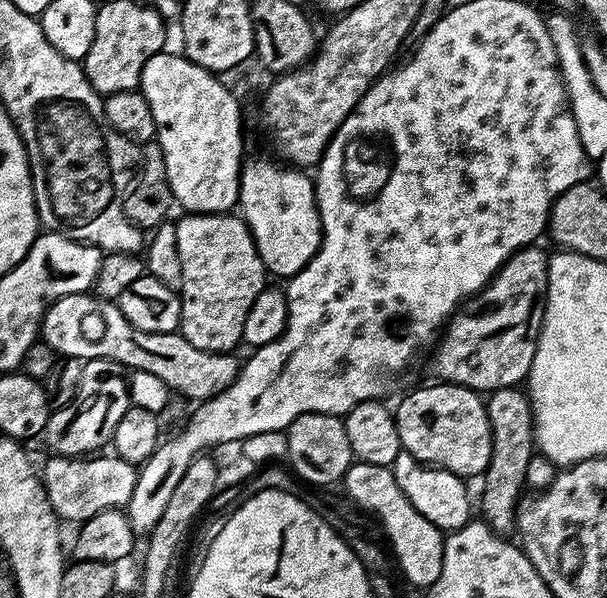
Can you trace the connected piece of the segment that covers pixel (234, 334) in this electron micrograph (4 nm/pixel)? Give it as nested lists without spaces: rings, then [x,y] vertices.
[[[190,212],[181,215],[181,217],[181,220],[175,221],[176,233],[178,234],[178,259],[182,261],[182,286],[178,290],[180,293],[180,327],[178,331],[186,338],[186,342],[190,342],[190,346],[198,346],[198,350],[231,353],[243,341],[246,314],[250,314],[250,306],[254,306],[254,298],[258,298],[258,294],[266,286],[266,280],[264,280],[266,269],[258,254],[258,246],[254,242],[252,231],[239,215],[223,212]]]

